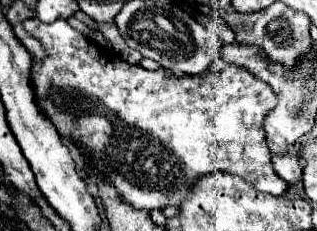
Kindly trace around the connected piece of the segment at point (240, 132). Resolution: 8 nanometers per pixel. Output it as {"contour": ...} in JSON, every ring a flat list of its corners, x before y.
{"contour":[[29,18,29,20,23,22,23,28,25,28,27,34,31,34,35,40,39,40,41,46,45,48,45,58,35,58,33,56,33,64,31,64,31,88,33,88,35,104,53,122,53,126,63,136,63,140,67,140,67,142,71,142,75,146,81,146,85,150,85,156,87,156,87,162,89,162,91,170,97,172,107,184,111,184,117,190,117,194,127,204,131,204,133,208,143,208,143,210,159,208,161,210,165,206,179,206,181,202,185,202,189,198,189,192,193,190,195,182,199,178,207,176,207,174,213,174,213,172,229,172,229,174,241,176,243,180,247,180,249,184,253,184,259,192,267,192,267,194,273,194,273,196,283,196,287,192,289,184,285,180,281,180,281,176,277,176,277,172,273,170,271,152,269,152,269,148,265,144,265,130,263,130,265,116,275,108,277,96,273,94,273,90,263,80,255,78,245,68,239,68,239,66,223,62,221,58,215,58,205,74,175,78,169,72,163,72,163,70,149,72,149,70,141,68,139,64,129,64,129,62,121,60,113,50,99,48,97,44,93,44,91,40,87,40,79,30,71,28,67,24,67,20,55,20,51,24,43,24,37,18]]}

